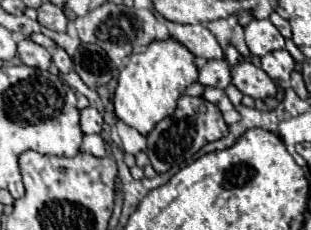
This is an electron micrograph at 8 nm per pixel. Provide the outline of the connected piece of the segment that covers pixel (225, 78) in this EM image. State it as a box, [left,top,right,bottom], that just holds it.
[199,60,231,88]

